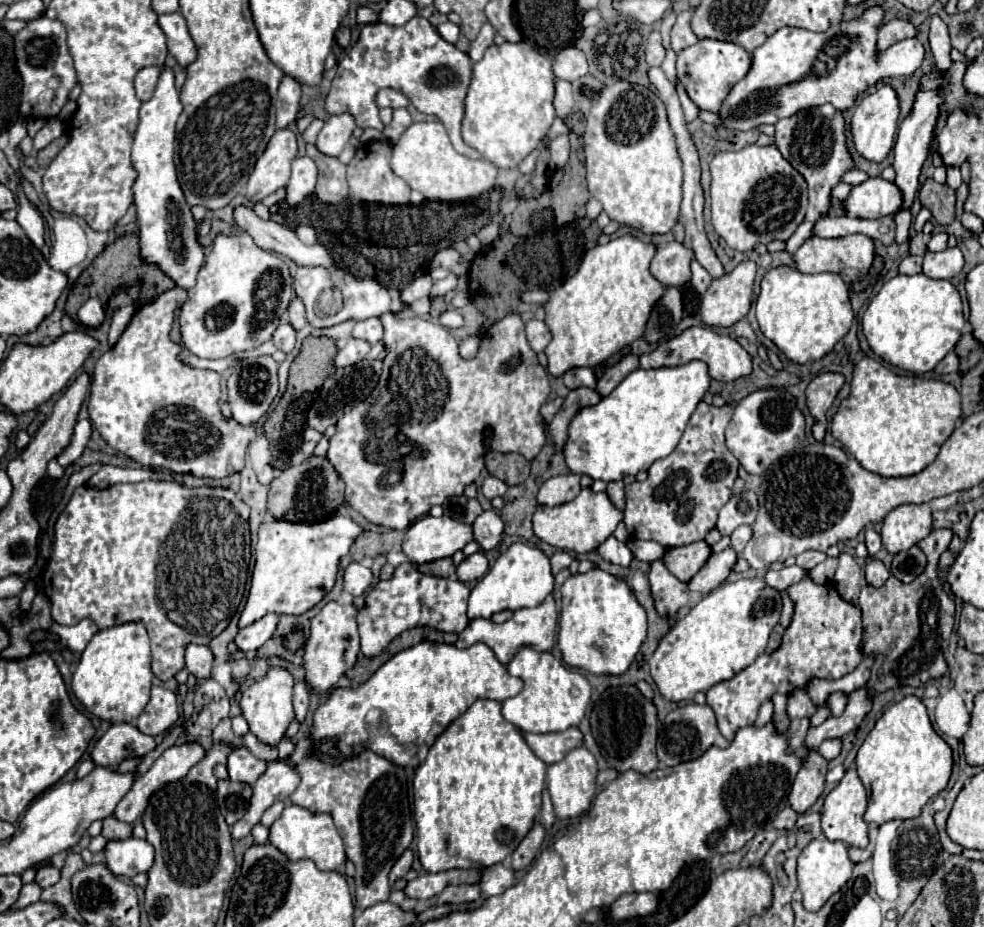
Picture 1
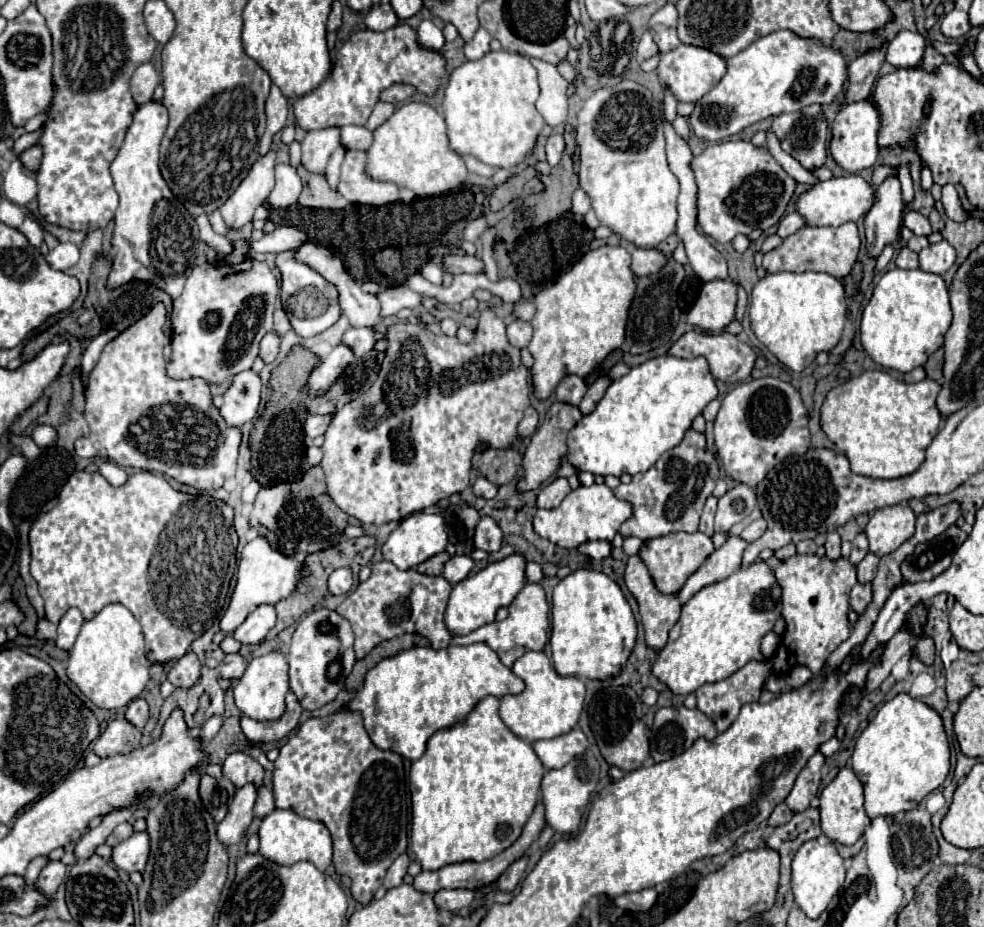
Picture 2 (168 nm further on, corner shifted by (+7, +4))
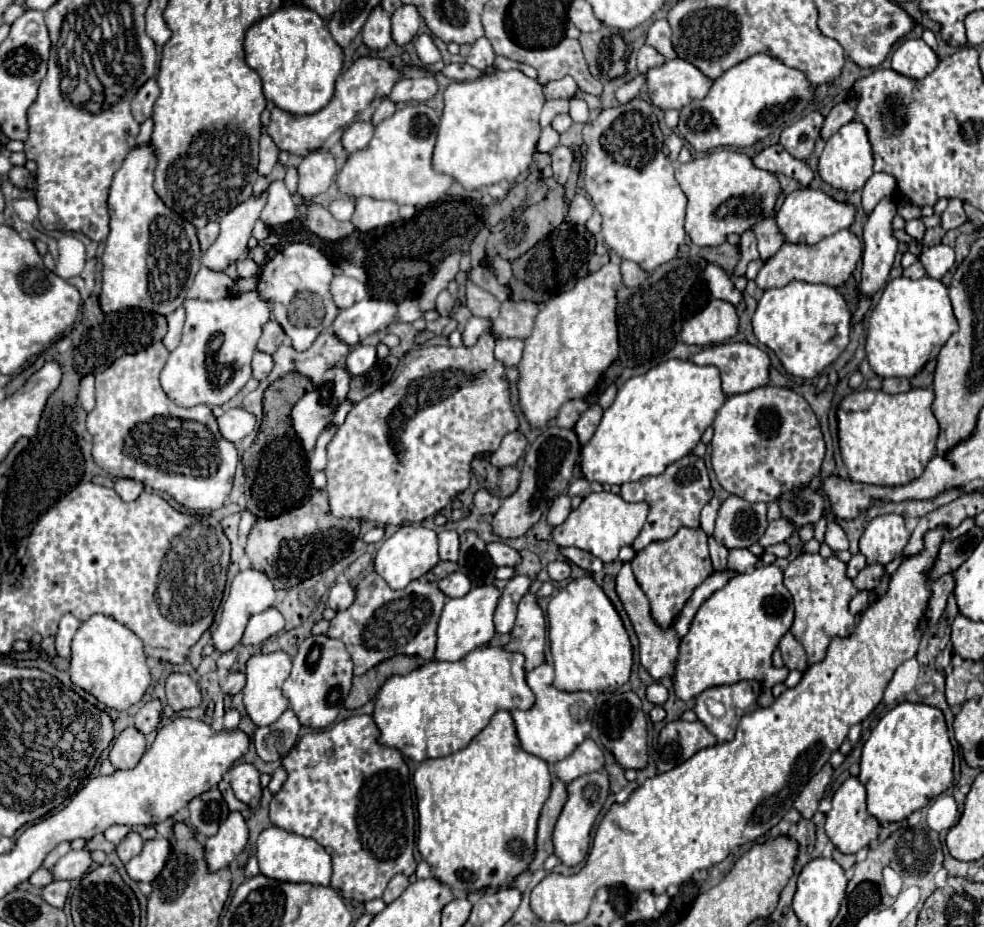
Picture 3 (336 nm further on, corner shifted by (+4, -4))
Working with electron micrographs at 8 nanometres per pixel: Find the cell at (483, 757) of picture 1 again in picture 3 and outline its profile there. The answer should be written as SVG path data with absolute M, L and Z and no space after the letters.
M499 710L491 722L469 742L467 748L443 758L429 758L413 774L419 812L417 848L431 866L433 876L455 892L467 894L481 888L499 888L511 884L515 876L527 870L535 852L537 818L543 802L549 798L551 774L545 760L527 754L515 734L511 714Z

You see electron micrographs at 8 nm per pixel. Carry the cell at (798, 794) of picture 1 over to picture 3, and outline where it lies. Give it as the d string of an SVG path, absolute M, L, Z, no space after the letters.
M825 764L825 766L821 768L821 772L817 772L817 774L805 784L805 788L801 790L799 798L795 800L793 808L799 810L799 814L801 814L805 820L811 820L813 814L817 812L819 800L821 800L823 794L825 794L825 788L827 788L827 784L829 784L829 780L831 780L831 774L833 774L831 764Z

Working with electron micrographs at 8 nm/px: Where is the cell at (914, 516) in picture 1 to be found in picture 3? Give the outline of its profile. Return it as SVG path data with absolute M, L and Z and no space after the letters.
M881 514L875 516L865 528L859 548L861 554L865 554L867 564L885 566L903 552L909 536L911 532L905 528L905 520L899 514Z

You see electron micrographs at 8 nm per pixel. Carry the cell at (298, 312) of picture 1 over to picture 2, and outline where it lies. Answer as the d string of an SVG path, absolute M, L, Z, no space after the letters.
M278 308L278 310L274 312L274 332L276 332L278 336L284 336L288 330L290 330L290 322L286 320L286 314L282 312L282 308Z

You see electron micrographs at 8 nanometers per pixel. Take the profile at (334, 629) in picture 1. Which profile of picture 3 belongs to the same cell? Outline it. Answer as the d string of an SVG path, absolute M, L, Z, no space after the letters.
M329 634L307 636L293 658L291 676L283 684L283 694L291 702L291 710L297 714L303 726L321 730L335 722L345 696L349 696L353 680L353 662L351 656L341 644L341 640L333 640Z

